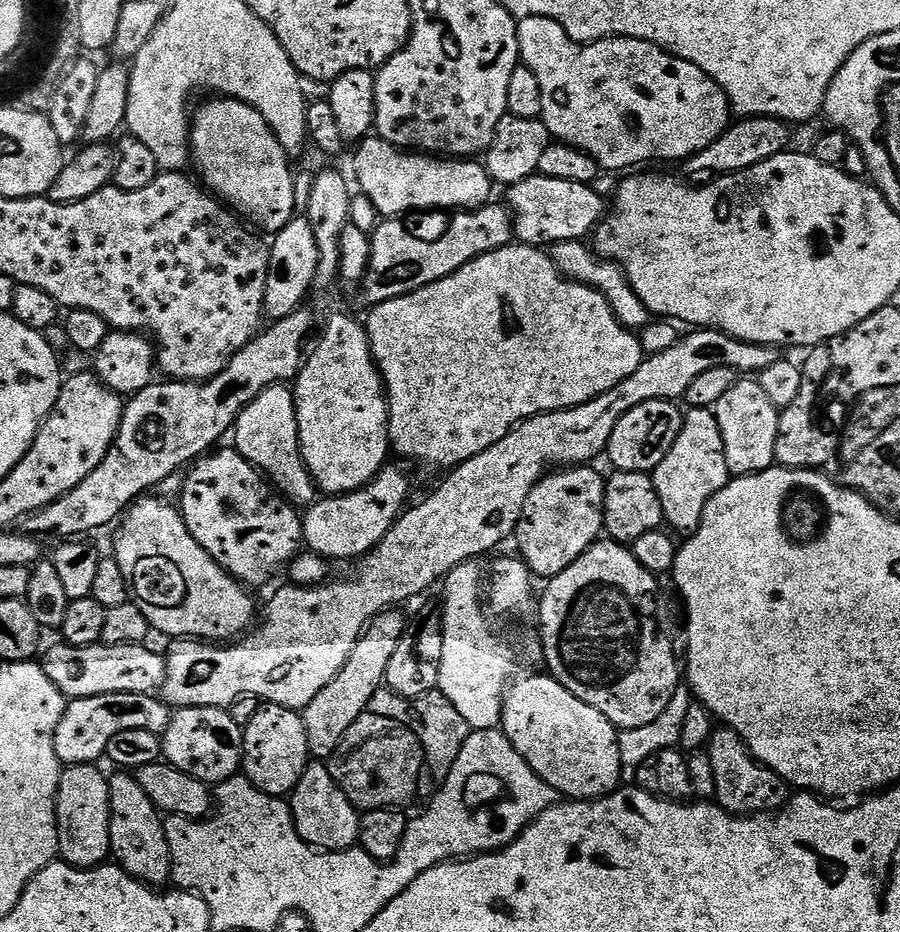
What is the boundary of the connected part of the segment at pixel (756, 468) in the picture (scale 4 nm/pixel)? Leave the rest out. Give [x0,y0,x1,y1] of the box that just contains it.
[716,378,780,477]

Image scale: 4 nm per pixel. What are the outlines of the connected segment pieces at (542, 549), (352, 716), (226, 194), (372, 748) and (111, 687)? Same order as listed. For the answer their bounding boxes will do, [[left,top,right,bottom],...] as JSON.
[[514,466,606,578],[302,606,410,762],[190,98,296,234],[331,727,425,813],[42,642,165,698]]

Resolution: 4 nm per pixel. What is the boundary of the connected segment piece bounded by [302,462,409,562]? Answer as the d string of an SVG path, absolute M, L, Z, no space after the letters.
M389 462L365 488L346 492L343 496L325 495L320 499L307 505L302 516L303 543L307 551L316 552L329 562L352 559L355 561L367 556L377 547L380 539L396 523L400 513L405 511L409 503L408 476L395 462Z

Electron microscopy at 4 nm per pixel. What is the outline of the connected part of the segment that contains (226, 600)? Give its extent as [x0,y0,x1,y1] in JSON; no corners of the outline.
[114,494,258,642]

